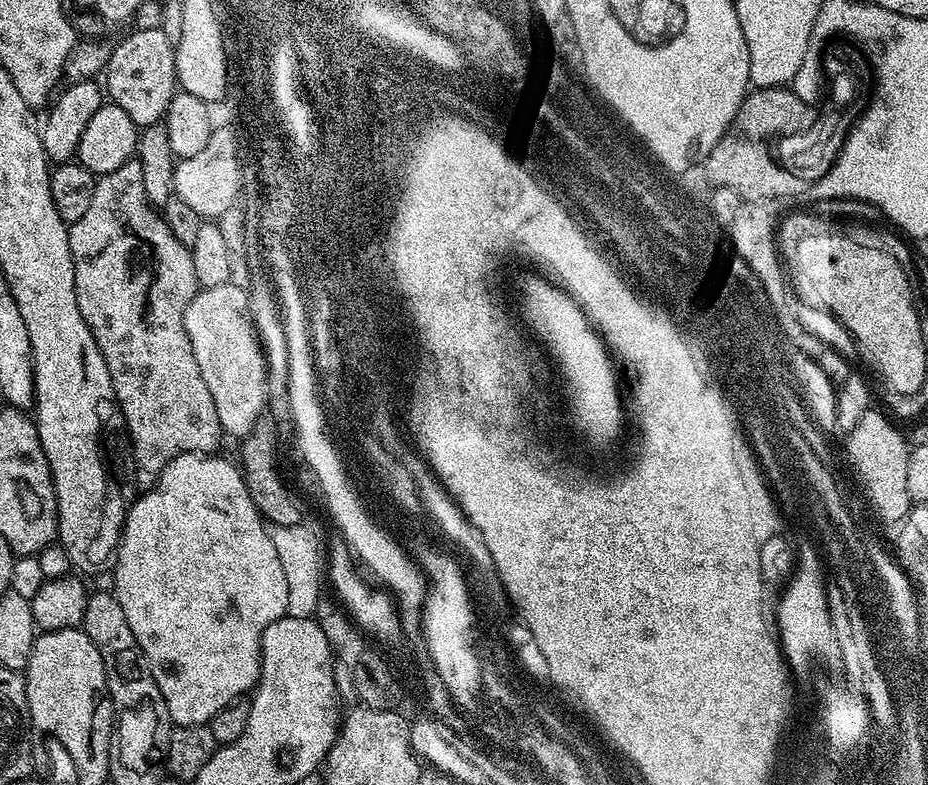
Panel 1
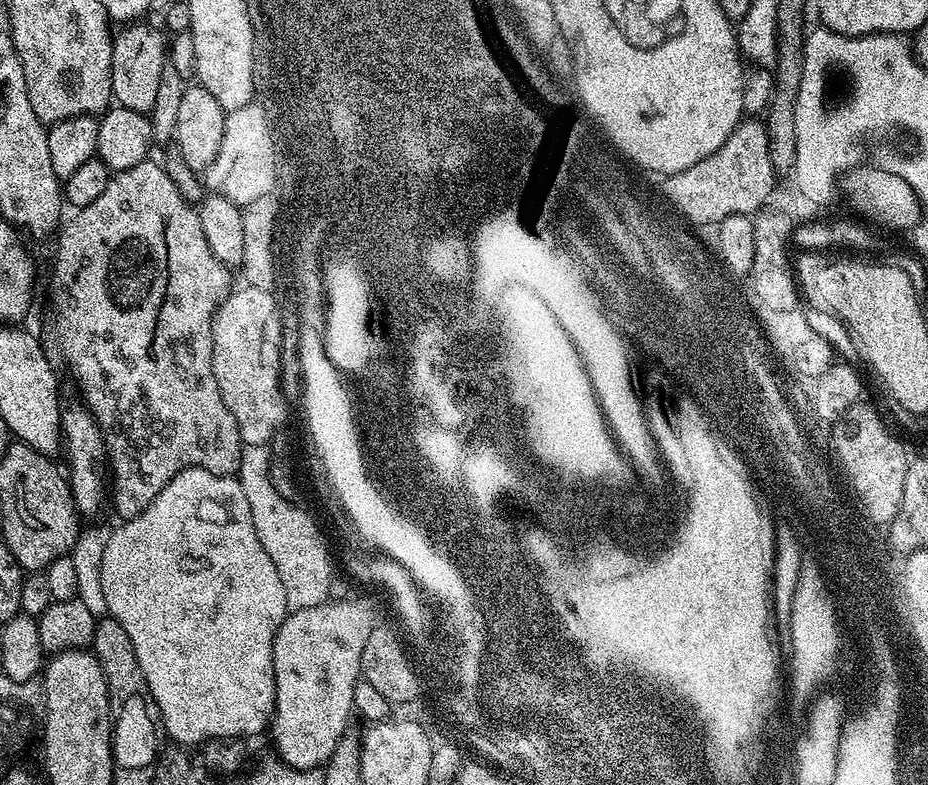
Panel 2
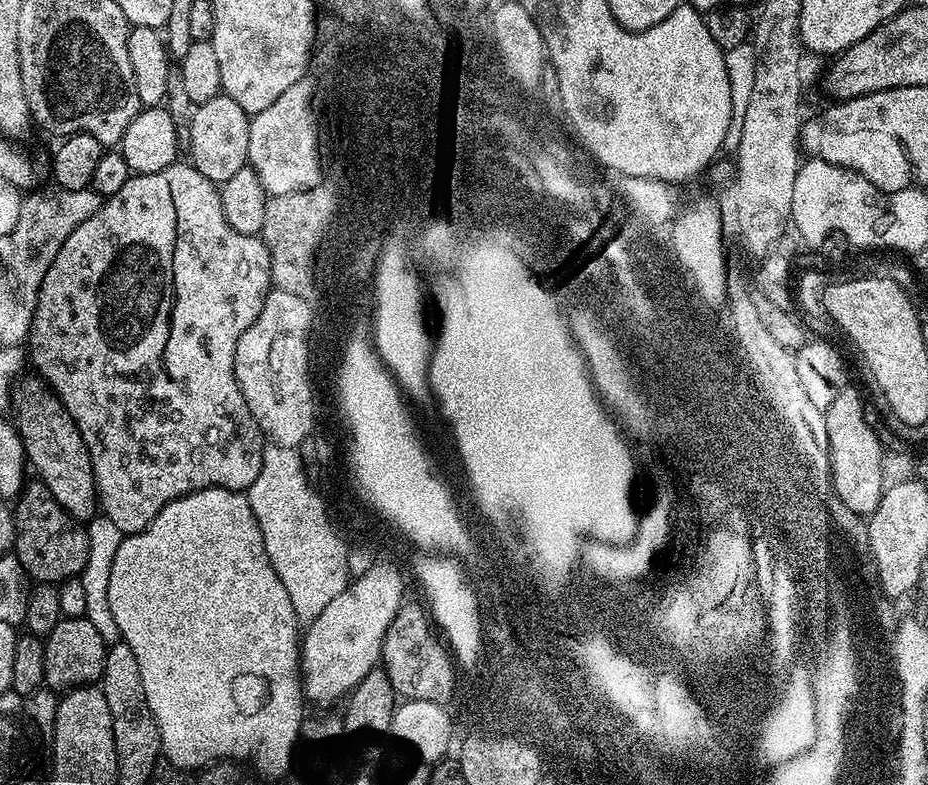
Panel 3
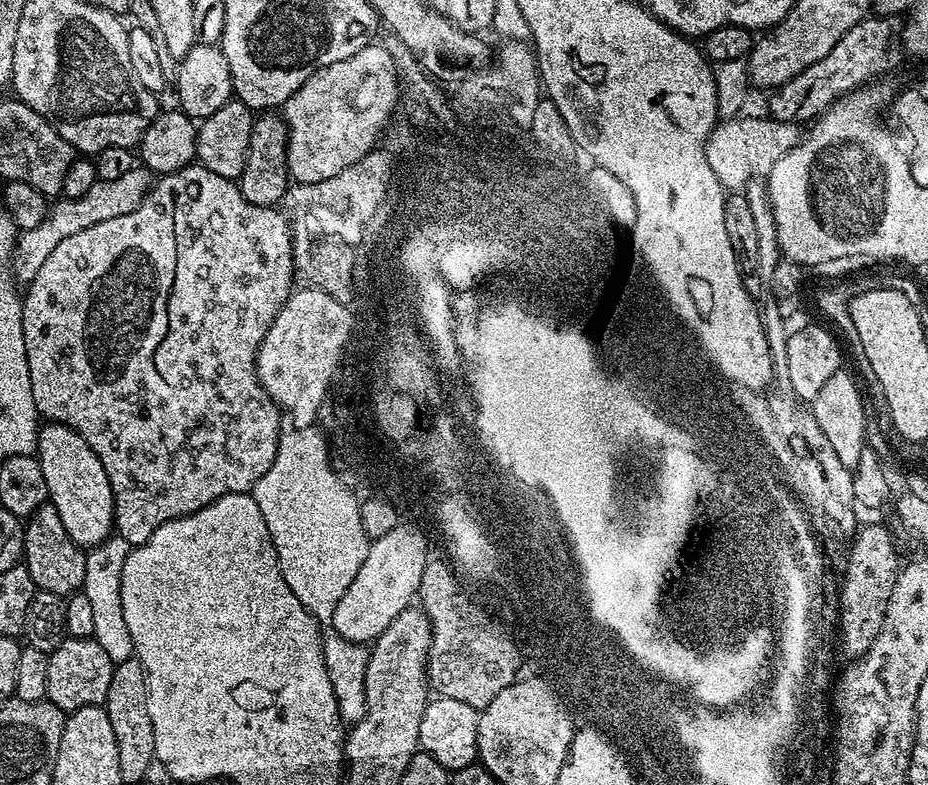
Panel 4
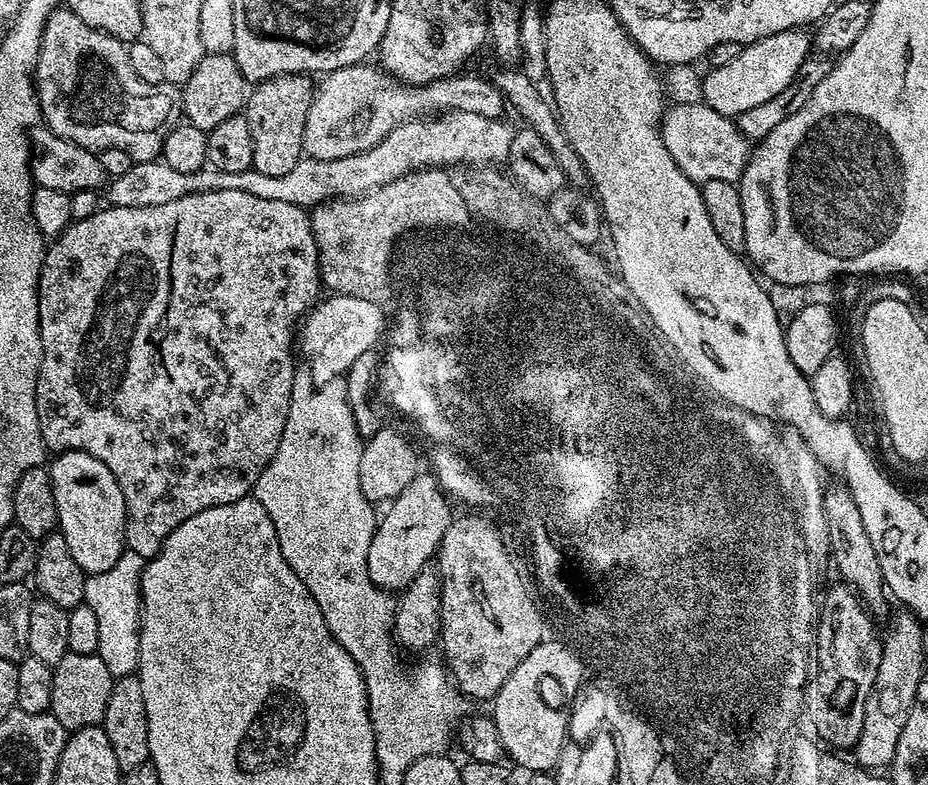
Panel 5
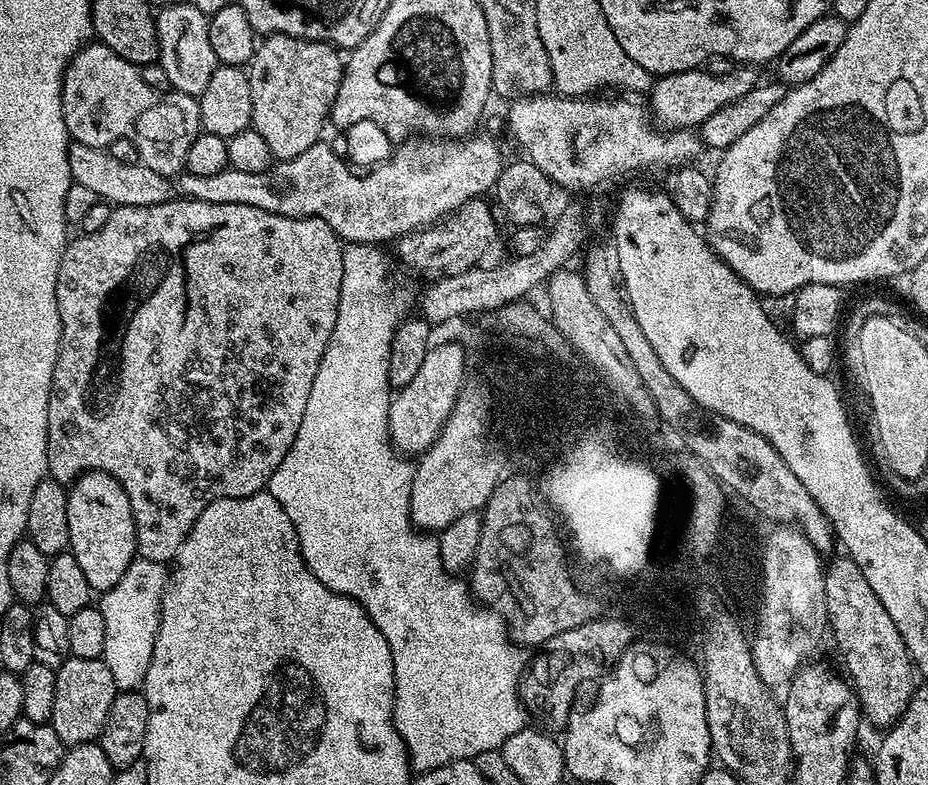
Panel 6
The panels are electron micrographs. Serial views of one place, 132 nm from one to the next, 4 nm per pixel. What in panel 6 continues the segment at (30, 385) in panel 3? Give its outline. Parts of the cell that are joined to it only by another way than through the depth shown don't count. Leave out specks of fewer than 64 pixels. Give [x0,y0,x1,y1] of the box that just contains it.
[68,472,137,594]

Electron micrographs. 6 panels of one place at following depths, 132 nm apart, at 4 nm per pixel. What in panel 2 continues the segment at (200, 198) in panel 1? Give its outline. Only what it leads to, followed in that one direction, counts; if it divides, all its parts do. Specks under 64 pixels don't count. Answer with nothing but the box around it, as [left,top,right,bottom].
[202,104,277,208]

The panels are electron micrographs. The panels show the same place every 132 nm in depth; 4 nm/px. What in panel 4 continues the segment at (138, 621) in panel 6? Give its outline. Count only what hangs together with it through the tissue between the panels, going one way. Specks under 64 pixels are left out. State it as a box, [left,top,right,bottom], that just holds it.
[82,534,134,665]

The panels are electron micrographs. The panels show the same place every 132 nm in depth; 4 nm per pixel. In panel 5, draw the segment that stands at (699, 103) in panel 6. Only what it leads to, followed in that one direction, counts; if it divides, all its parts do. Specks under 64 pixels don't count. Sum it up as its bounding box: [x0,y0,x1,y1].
[703,28,813,118]

